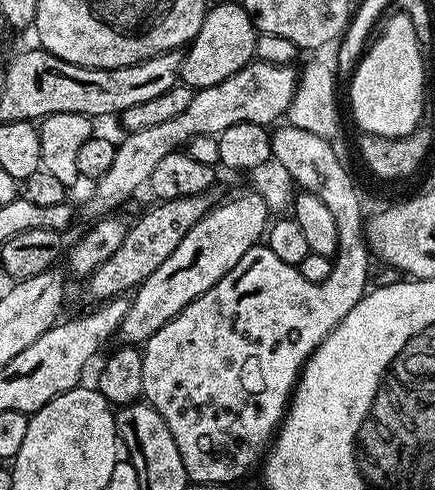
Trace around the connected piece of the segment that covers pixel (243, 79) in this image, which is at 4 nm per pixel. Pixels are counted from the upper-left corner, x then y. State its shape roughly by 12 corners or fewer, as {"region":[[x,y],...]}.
{"region":[[258,59],[192,92],[181,115],[127,133],[94,182],[107,215],[165,155],[233,123],[270,126],[293,102],[292,66]]}

